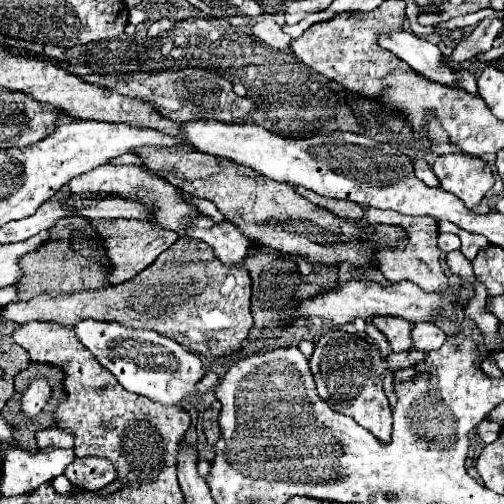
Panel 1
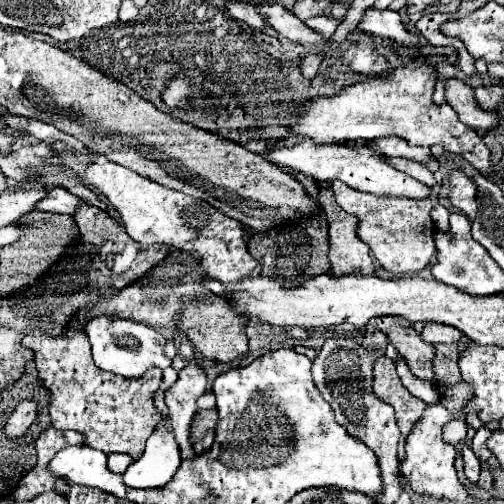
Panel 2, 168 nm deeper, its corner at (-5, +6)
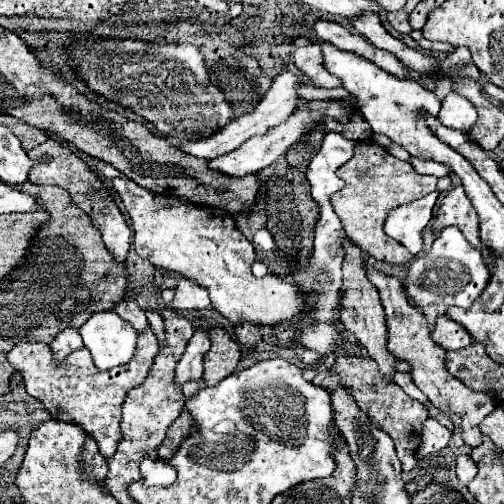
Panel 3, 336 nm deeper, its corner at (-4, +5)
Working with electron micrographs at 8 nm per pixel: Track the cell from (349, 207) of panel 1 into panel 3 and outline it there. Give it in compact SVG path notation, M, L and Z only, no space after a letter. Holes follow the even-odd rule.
M347 240L345 246L345 260L343 260L343 300L341 300L341 324L345 326L345 330L349 330L351 334L355 334L355 338L367 348L369 358L373 358L379 366L379 374L383 374L383 378L387 378L387 382L393 382L393 376L397 372L395 364L399 358L395 358L389 350L387 350L387 324L385 324L385 312L379 300L379 292L375 290L375 286L367 280L363 264L365 264L365 254L353 246Z

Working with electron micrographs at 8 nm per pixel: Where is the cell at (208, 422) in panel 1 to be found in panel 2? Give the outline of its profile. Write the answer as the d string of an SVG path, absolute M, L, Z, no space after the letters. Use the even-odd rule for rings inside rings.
M216 407L214 409L200 409L196 413L194 421L192 421L192 443L198 445L208 431L214 431L216 429L216 421L218 421Z

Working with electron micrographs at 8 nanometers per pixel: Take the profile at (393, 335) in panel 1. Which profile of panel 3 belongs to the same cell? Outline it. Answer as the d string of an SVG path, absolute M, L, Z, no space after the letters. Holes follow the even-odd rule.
M365 264L365 274L367 274L369 282L373 282L373 286L377 288L377 292L381 294L381 304L383 304L385 314L387 314L389 350L399 360L405 360L405 362L411 362L413 364L413 372L411 372L413 384L429 398L429 402L435 408L439 408L441 412L447 412L447 414L461 416L459 430L461 430L463 442L467 446L471 446L471 448L479 446L483 442L481 432L479 432L479 422L495 408L493 400L487 394L483 394L483 392L473 392L471 388L467 388L463 382L459 382L457 378L453 378L447 372L447 366L445 366L445 354L447 352L443 350L443 346L439 346L437 342L433 342L423 314L409 304L407 294L401 288L401 280L399 278L387 276L387 274L375 270L371 264Z

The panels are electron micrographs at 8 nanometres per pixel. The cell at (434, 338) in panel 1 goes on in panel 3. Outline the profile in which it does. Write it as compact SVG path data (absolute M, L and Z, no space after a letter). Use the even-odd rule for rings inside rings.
M445 316L437 318L437 324L435 324L431 338L437 344L441 344L445 350L461 350L473 342L469 332L461 324L457 324L455 320L445 318Z

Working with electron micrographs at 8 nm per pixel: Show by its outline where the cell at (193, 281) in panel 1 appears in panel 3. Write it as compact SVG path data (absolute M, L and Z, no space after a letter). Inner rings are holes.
M211 328L211 350L205 354L203 382L207 386L217 386L223 378L231 376L241 360L239 344L227 336L223 328Z

